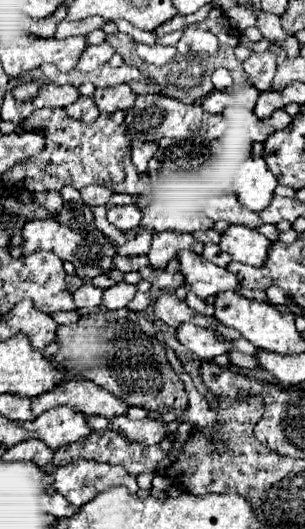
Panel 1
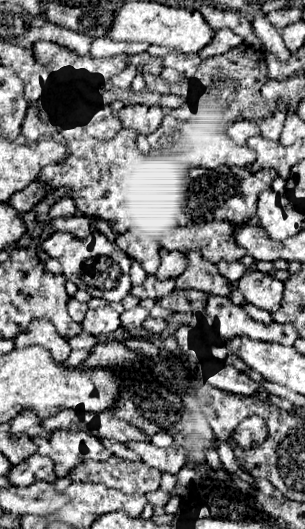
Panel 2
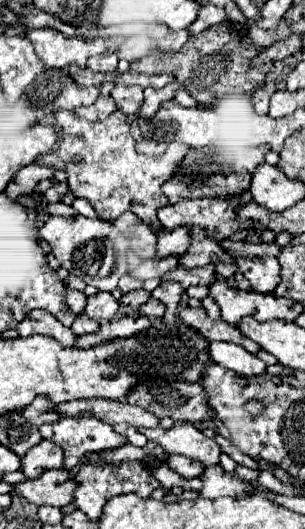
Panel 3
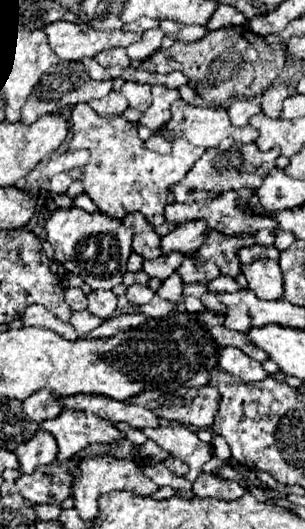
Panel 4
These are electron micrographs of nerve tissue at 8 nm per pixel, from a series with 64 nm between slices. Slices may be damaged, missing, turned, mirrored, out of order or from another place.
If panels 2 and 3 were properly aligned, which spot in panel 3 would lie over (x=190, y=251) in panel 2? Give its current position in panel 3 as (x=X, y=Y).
(x=182, y=232)

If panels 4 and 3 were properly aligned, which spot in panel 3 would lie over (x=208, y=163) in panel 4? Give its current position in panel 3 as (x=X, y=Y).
(x=204, y=160)

